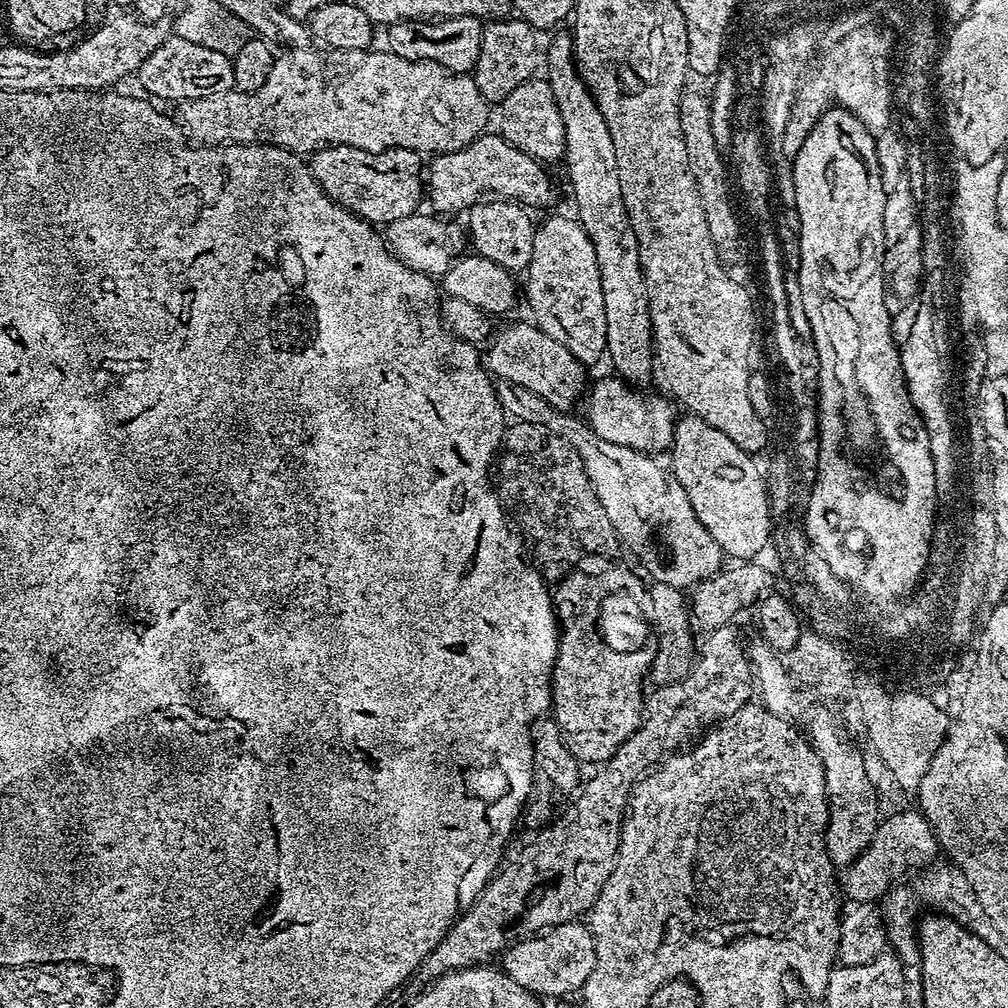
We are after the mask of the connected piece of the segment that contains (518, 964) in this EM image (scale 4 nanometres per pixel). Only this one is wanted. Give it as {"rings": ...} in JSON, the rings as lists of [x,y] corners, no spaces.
{"rings":[[[560,922],[560,925],[549,927],[539,934],[532,934],[529,940],[520,940],[504,949],[502,953],[502,971],[518,986],[530,990],[537,998],[544,996],[564,996],[567,992],[579,993],[584,987],[586,978],[590,978],[590,970],[594,970],[594,938],[584,922]]]}

